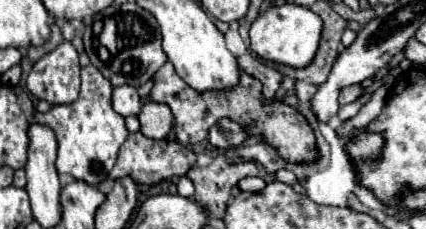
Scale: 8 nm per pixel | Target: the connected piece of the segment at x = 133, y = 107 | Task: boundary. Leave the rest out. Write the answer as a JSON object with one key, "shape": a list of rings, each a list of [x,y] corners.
{"shape":[[[120,85],[112,89],[112,107],[122,117],[140,113],[140,95],[130,85]]]}

